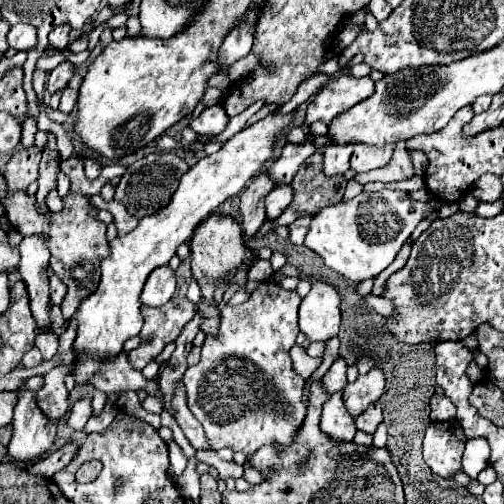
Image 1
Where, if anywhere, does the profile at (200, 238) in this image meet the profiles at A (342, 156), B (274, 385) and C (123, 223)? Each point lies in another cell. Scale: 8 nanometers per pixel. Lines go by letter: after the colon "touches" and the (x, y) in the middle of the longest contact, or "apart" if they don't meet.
A: apart
B: touches (217, 328)
C: apart

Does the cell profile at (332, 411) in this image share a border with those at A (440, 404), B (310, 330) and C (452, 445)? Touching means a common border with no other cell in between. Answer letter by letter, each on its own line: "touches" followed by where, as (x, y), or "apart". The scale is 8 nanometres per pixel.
A: apart
B: apart
C: apart

